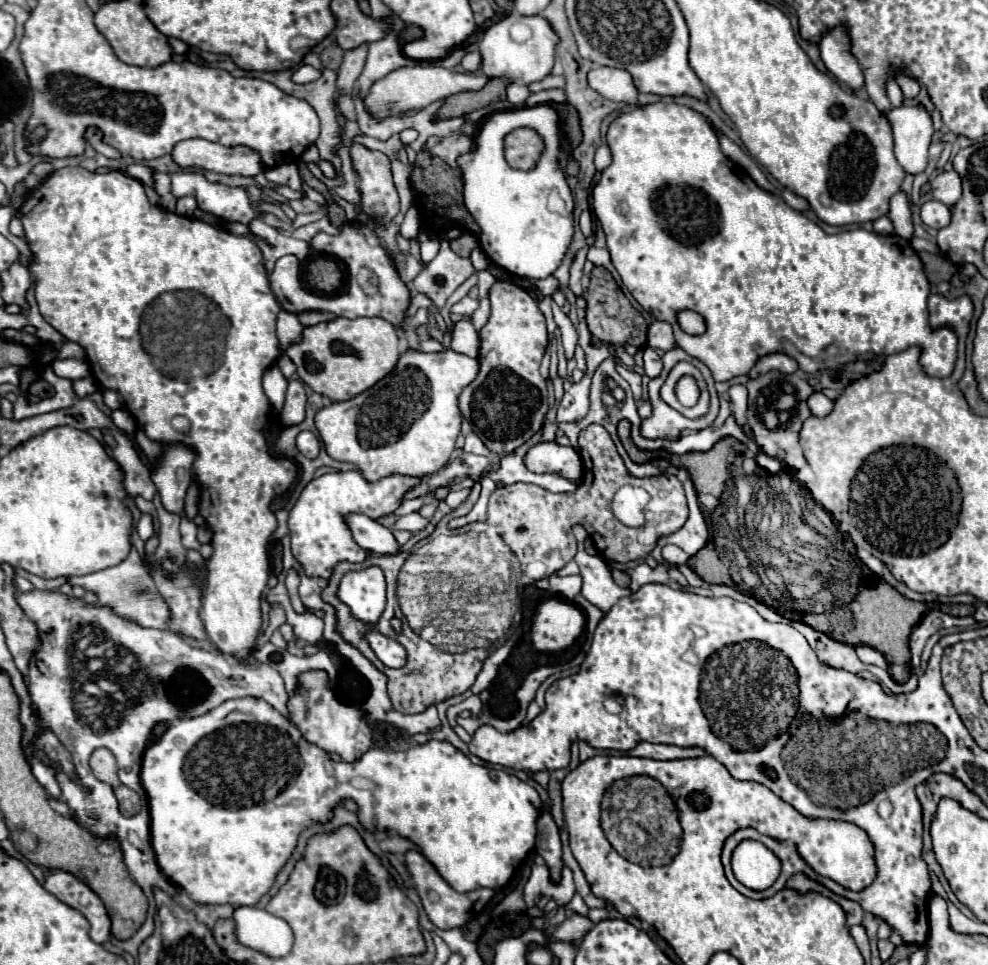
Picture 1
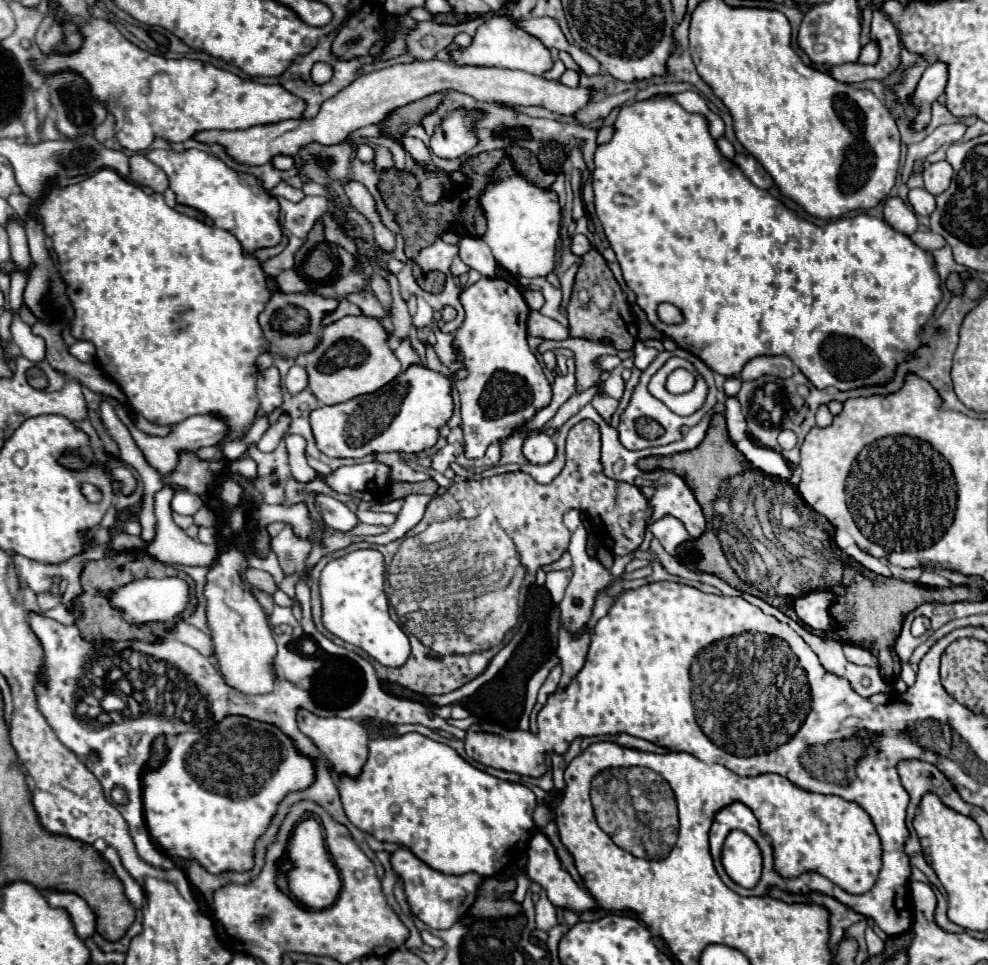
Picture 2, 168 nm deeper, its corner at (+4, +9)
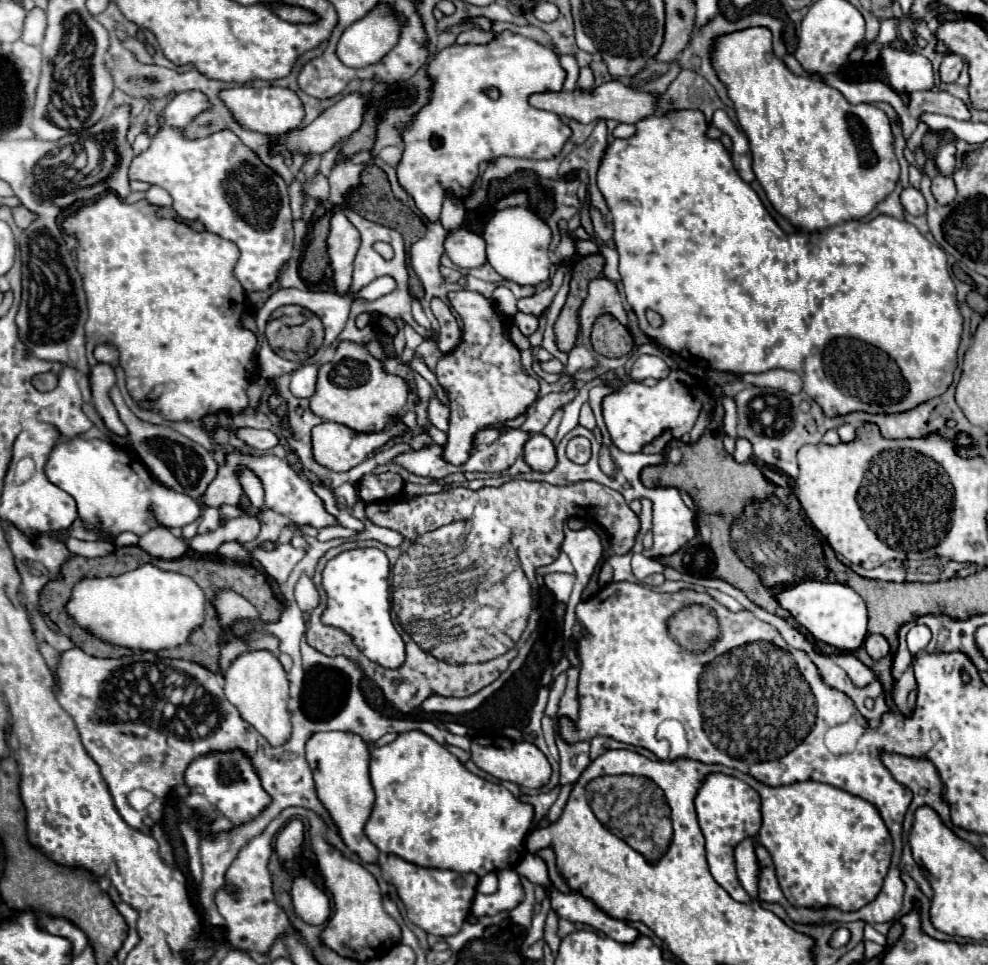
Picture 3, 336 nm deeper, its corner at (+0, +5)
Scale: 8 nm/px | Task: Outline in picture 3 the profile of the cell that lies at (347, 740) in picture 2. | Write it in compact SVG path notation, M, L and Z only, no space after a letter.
M342 731L316 733L306 743L306 759L314 773L318 799L332 815L332 821L336 823L338 833L346 843L346 847L354 851L364 863L378 863L378 849L364 835L364 825L374 805L374 789L368 777L368 761L370 761L368 745L362 741L362 737L354 733Z

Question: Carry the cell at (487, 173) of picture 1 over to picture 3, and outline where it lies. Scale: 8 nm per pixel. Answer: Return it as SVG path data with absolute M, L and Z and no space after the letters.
M510 207L510 209L498 211L492 217L492 221L486 225L482 237L486 241L488 263L504 279L514 281L516 285L538 285L550 279L552 263L548 257L548 245L550 245L552 233L548 225L530 209Z

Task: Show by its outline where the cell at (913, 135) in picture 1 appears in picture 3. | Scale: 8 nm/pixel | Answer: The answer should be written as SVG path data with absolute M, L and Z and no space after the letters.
M952 53L946 55L940 65L940 79L946 83L954 83L958 79L962 67L964 67L964 61L960 55L952 55Z

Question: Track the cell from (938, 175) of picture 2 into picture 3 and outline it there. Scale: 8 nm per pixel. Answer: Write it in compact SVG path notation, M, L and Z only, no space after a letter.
M934 177L932 179L932 195L936 197L936 201L940 205L948 205L952 203L952 199L956 199L956 187L954 187L954 179L952 177Z

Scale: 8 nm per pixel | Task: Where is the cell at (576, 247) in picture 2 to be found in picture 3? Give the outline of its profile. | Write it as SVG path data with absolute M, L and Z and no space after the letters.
M562 265L562 267L556 271L556 275L552 277L550 287L548 287L548 289L544 289L542 293L536 293L536 295L528 297L528 299L520 299L520 301L518 301L518 309L520 309L522 313L540 315L540 313L542 313L542 311L552 303L552 299L554 299L556 291L558 291L558 289L560 289L560 285L562 285L562 275L564 275L568 269L570 269L568 265Z

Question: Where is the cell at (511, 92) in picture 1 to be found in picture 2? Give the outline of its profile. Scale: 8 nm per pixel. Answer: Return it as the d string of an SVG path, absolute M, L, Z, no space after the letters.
M412 61L400 63L392 67L384 67L366 75L356 77L346 89L342 89L332 99L324 101L320 113L314 119L290 119L276 125L262 125L250 127L244 131L200 131L196 133L196 141L206 145L220 145L224 151L242 165L266 165L272 161L274 155L296 155L304 145L318 141L322 145L334 145L344 141L352 131L382 123L392 111L404 107L412 101L428 97L438 91L460 91L472 95L478 101L490 103L510 103L510 105L542 105L554 113L570 115L582 109L588 103L588 89L576 87L570 89L558 81L546 81L544 77L530 75L526 71L510 71L498 67L472 67L472 65L456 65L450 61Z

